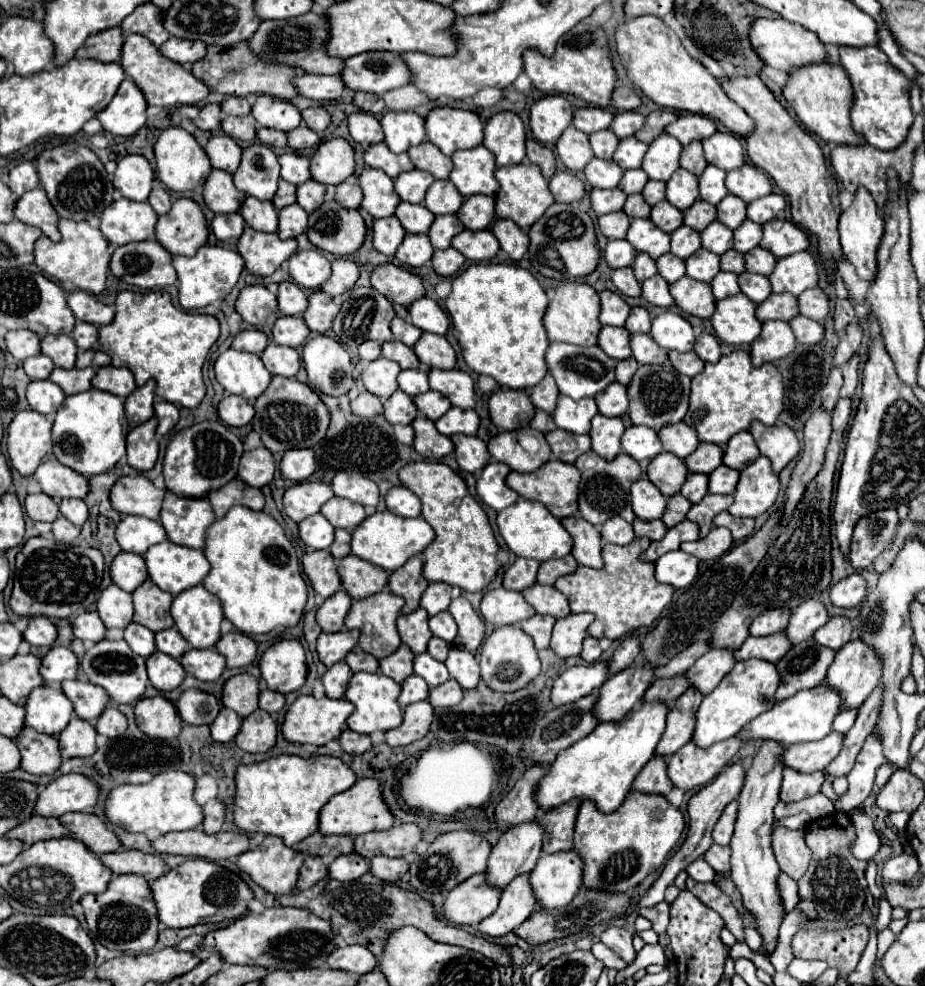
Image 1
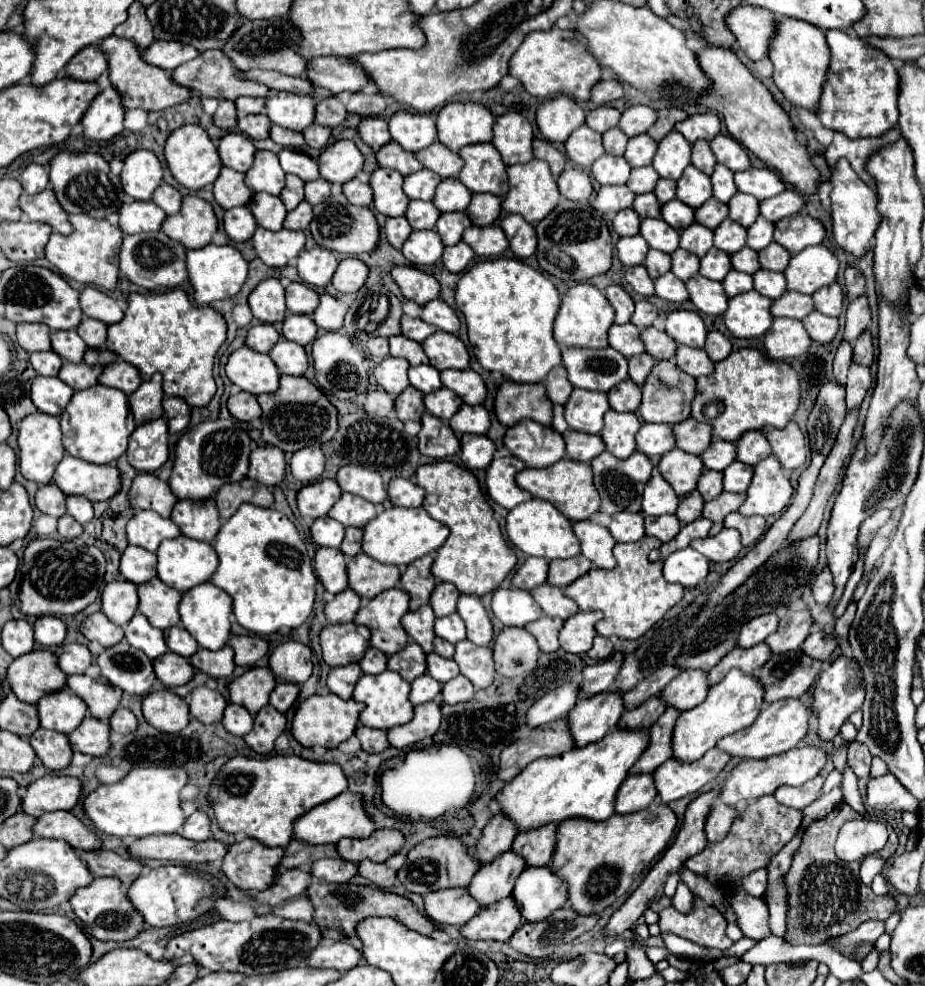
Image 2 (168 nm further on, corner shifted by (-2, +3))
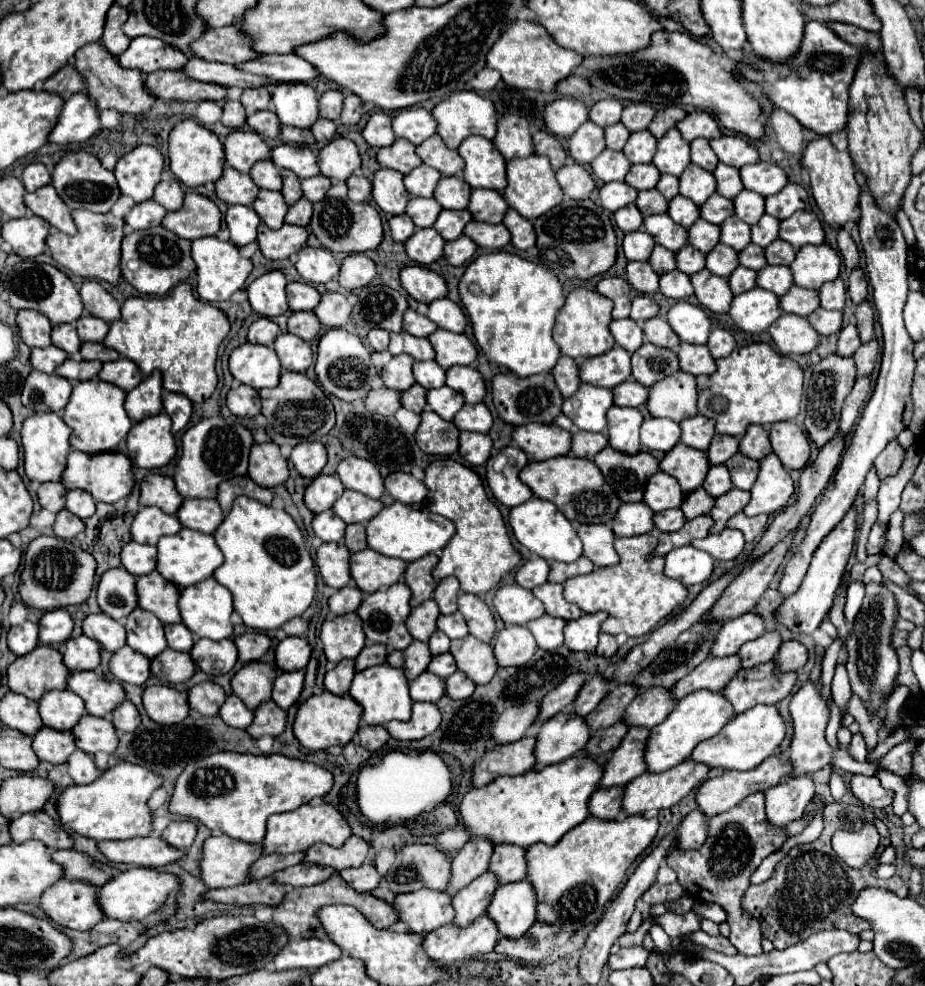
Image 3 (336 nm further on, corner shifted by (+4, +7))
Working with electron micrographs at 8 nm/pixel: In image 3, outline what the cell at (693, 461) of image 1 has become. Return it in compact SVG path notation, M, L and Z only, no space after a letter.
M716 434L712 438L710 448L706 450L710 464L724 464L736 452L738 452L738 438L734 438L734 436L722 436L722 434Z

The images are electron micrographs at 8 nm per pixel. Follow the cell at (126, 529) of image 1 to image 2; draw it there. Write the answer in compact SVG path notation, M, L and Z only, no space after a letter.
M146 510L136 512L132 516L132 520L126 526L126 532L128 532L130 544L142 546L150 552L156 552L162 540L180 536L180 528L172 520L162 518L156 512L146 512Z

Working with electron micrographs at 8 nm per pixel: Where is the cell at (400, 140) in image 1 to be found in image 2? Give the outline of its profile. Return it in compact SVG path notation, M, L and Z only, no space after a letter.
M398 110L388 124L392 138L410 152L418 152L436 140L436 122L428 114Z

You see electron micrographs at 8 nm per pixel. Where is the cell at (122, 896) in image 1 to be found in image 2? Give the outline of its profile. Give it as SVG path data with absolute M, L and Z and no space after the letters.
M94 878L92 884L78 888L78 892L74 892L74 896L70 898L70 906L78 916L78 920L82 922L84 930L98 940L126 942L138 936L144 924L142 916L138 916L136 908L130 904L126 892L122 890L122 884L114 878Z

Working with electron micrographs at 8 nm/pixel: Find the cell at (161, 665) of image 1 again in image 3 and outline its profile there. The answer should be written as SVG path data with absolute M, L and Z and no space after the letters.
M166 648L160 656L150 660L150 672L156 678L164 678L170 684L186 682L194 674L194 662L186 652Z

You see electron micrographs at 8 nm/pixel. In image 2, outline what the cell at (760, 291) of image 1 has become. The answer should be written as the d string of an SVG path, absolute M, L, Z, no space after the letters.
M758 270L754 274L754 290L762 296L768 296L772 300L780 298L786 292L786 278L782 272L770 272L770 270Z

